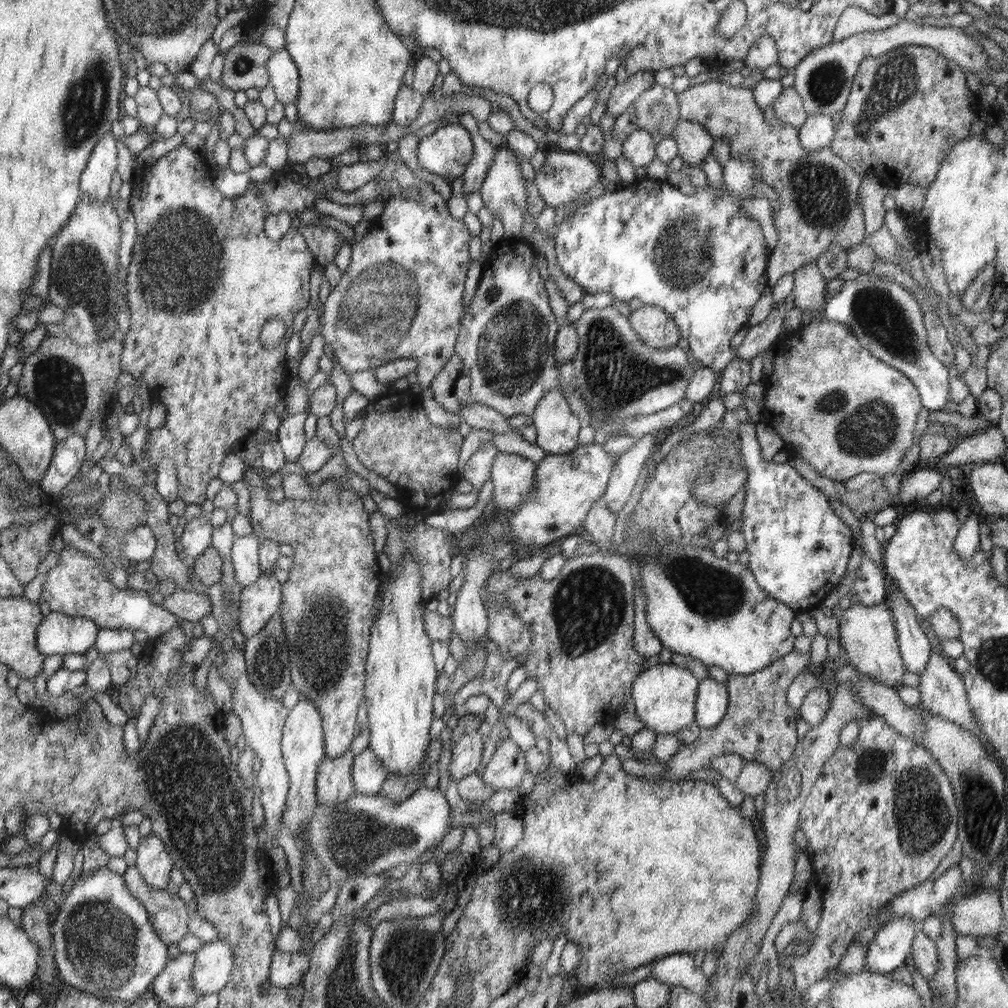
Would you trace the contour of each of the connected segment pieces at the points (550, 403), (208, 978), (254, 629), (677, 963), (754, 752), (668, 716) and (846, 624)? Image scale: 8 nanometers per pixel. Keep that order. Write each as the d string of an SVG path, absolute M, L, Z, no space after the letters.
M552 390L531 415L537 430L535 444L545 454L555 455L570 452L580 443L578 432L581 420L575 417L565 395Z
M220 940L206 943L194 955L192 983L204 995L219 993L230 980L233 955L227 945Z
M274 570L264 571L254 583L242 587L240 594L240 630L248 638L257 635L274 616L278 615L282 602L282 583L274 577Z
M683 953L659 957L651 964L652 977L670 987L680 985L700 996L714 997L708 988L709 978L696 967L693 958Z
M792 650L786 657L775 664L768 664L758 673L729 675L725 682L730 692L727 716L712 728L701 728L696 743L675 749L672 757L665 762L662 777L654 779L682 781L690 772L709 764L714 757L730 753L736 753L742 761L766 765L772 773L781 772L799 741L796 730L798 718L788 706L787 688L809 664L809 652L798 654L798 650Z
M657 663L645 670L632 685L632 700L635 712L644 722L644 727L656 734L677 734L695 724L698 716L699 678L687 667L674 663Z
M855 600L846 610L837 610L836 615L840 619L839 644L848 655L848 663L867 677L876 678L878 683L897 690L902 688L902 676L907 667L899 650L895 618L886 600L874 606L866 606Z

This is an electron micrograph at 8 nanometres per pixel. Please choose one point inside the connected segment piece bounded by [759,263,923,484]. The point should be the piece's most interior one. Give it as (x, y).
(836, 406)

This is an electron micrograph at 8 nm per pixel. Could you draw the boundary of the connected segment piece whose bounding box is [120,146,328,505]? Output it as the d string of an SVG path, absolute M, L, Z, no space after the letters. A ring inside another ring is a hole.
M181 146L176 150L171 150L167 152L164 156L158 158L153 165L148 165L142 167L136 174L133 180L133 190L129 200L129 206L131 207L132 214L136 219L136 241L134 244L134 254L132 254L132 259L130 261L130 265L128 266L128 282L126 282L126 298L128 308L130 309L131 314L133 315L133 324L136 326L136 331L134 334L130 334L126 339L126 344L123 346L128 346L128 348L124 349L124 354L126 354L126 358L122 358L122 364L120 364L121 370L124 372L125 378L134 378L135 380L142 381L148 385L148 389L151 392L153 397L153 401L161 403L167 411L167 420L164 426L160 426L156 430L151 430L148 433L148 438L146 438L146 442L149 442L149 447L147 447L147 454L150 455L148 459L151 464L151 469L157 469L158 463L160 460L168 457L172 457L174 459L174 465L177 467L177 478L178 478L178 499L177 500L184 500L186 503L190 504L199 504L201 505L204 500L206 500L206 486L208 486L208 482L212 480L212 478L216 478L218 476L218 470L220 470L220 462L226 458L226 452L230 450L230 446L234 444L234 442L238 442L238 440L242 440L242 438L246 438L248 434L253 434L257 432L256 428L262 424L262 420L264 420L264 414L268 412L268 410L273 410L276 412L279 417L284 416L286 404L284 404L284 397L286 395L286 390L288 388L289 374L287 374L287 362L288 359L285 356L286 352L286 344L289 340L288 335L284 338L277 346L273 348L264 348L261 342L261 333L264 329L264 324L268 322L268 320L274 320L274 318L278 318L278 320L282 320L286 326L288 326L287 330L291 333L292 329L292 320L294 320L294 314L298 312L298 310L302 310L302 308L306 308L308 306L308 296L310 296L310 290L308 290L308 286L306 286L306 282L308 282L308 278L310 278L310 268L312 268L312 260L314 260L314 256L312 256L312 252L308 250L308 245L304 240L302 233L298 232L297 229L290 228L289 231L284 235L282 239L279 241L272 241L268 242L268 238L266 238L266 234L264 234L264 218L266 218L266 214L278 214L282 212L289 212L292 217L300 216L303 210L312 209L316 201L320 200L320 197L326 197L326 194L322 194L320 190L314 190L312 186L304 186L299 179L291 178L291 175L288 174L288 168L283 167L283 169L275 170L274 178L272 180L264 180L264 181L257 181L256 183L250 183L248 186L248 190L239 196L239 198L226 198L221 192L218 192L216 186L214 186L214 182L212 182L212 178L208 176L208 170L204 170L202 168L202 158L198 158L198 152L194 152L192 148L188 148L188 146Z

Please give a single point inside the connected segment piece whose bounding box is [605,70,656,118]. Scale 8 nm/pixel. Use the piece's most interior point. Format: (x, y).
(623, 95)

